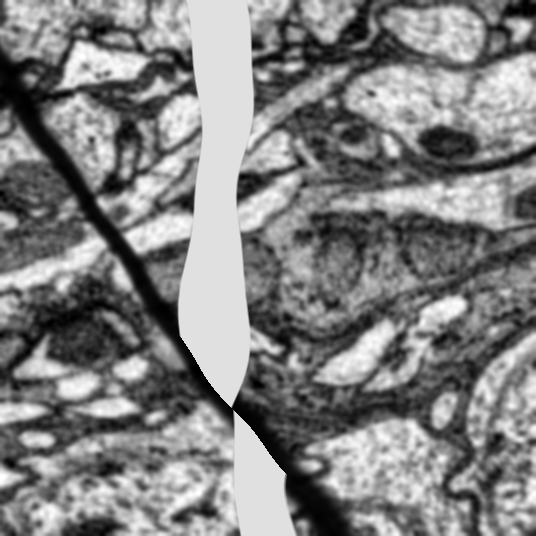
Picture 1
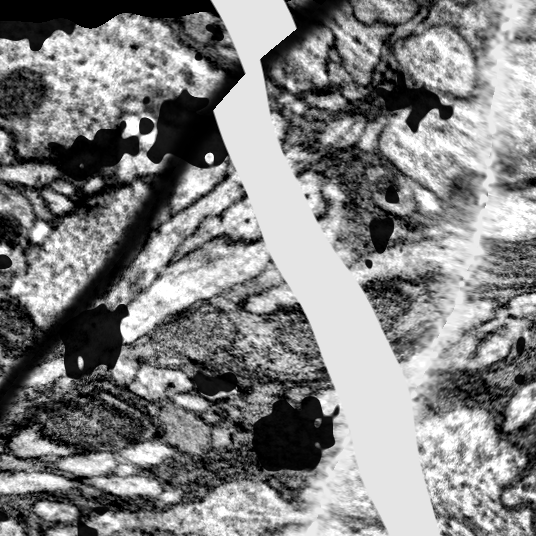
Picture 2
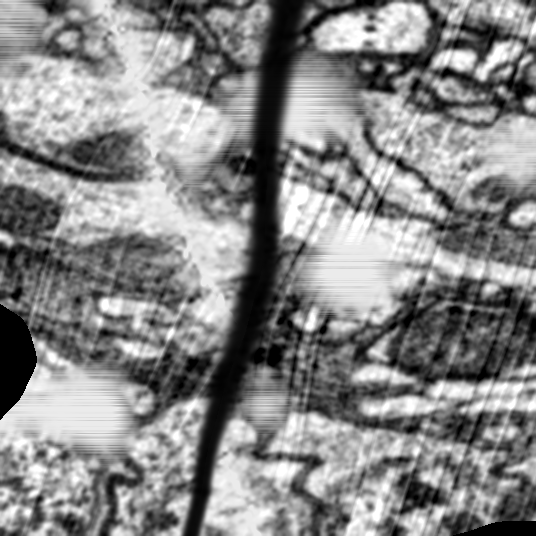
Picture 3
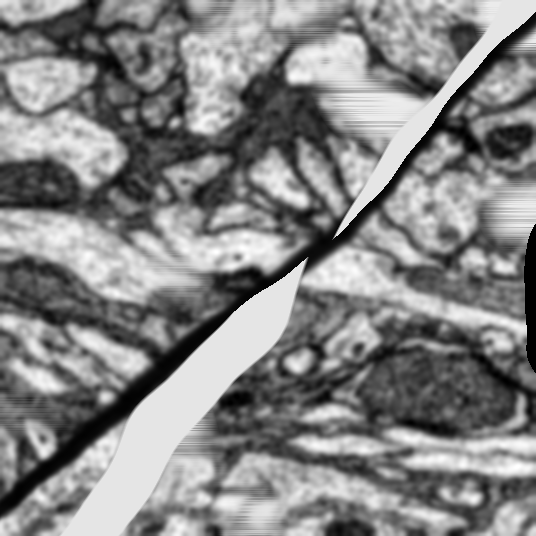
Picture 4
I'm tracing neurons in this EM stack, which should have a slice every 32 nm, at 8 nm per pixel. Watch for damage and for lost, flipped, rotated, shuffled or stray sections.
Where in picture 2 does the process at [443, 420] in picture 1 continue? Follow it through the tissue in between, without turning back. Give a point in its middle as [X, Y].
[525, 404]

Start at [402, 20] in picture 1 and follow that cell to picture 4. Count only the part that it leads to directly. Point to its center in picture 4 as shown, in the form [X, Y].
[41, 83]

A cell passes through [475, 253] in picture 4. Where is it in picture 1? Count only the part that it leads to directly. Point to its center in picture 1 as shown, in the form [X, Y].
[0, 221]

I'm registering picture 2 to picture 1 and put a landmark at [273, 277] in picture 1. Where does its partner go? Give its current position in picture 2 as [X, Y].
[226, 330]

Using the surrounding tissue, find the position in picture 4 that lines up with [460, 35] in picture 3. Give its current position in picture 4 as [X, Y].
[403, 83]

